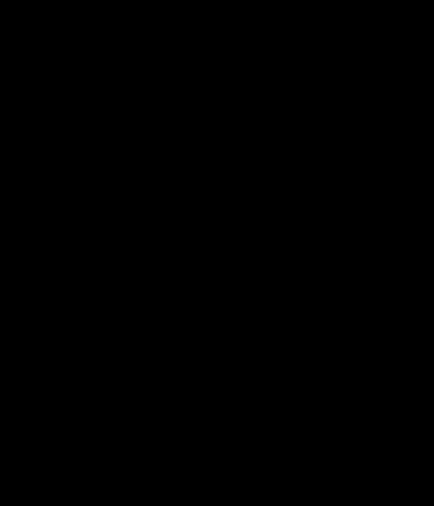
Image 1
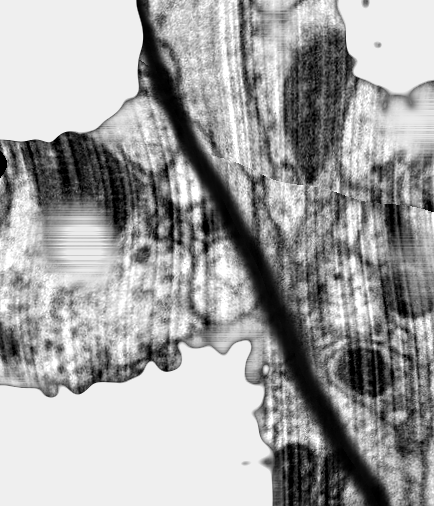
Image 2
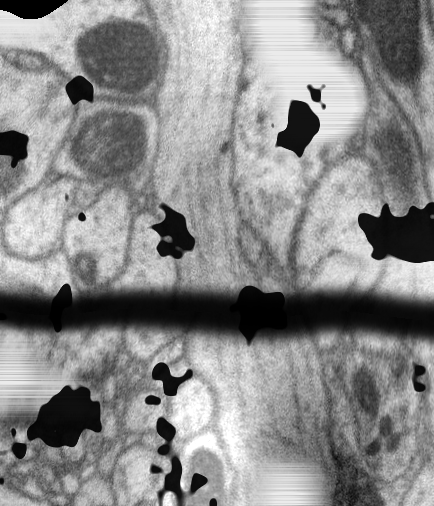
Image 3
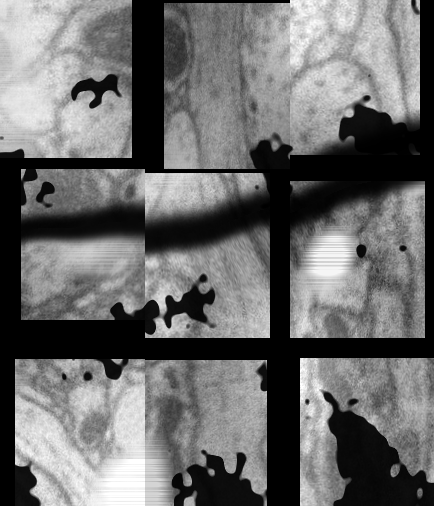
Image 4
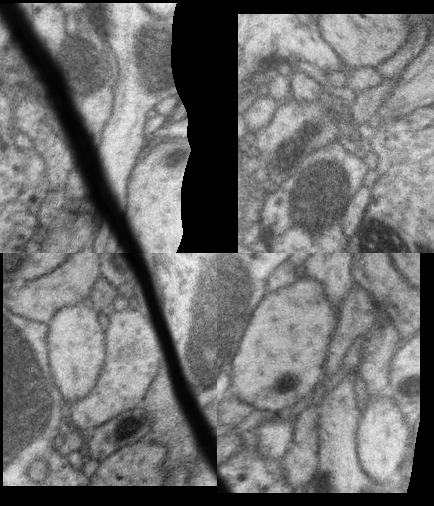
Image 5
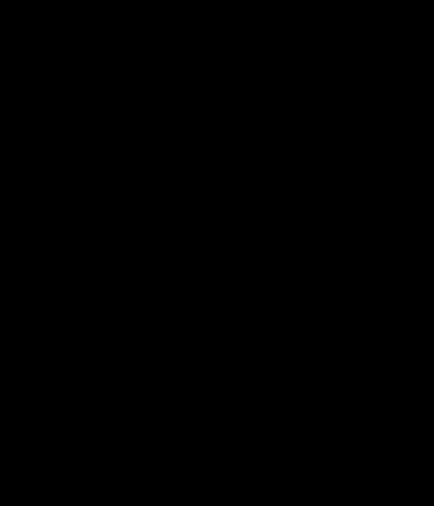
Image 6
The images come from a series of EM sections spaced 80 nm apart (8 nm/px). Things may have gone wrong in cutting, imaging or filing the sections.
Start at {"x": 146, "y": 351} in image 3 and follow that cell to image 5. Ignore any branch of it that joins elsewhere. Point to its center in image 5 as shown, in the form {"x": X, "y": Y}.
{"x": 368, "y": 25}

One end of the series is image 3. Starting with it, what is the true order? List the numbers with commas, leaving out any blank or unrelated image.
3, 4, 2, 5

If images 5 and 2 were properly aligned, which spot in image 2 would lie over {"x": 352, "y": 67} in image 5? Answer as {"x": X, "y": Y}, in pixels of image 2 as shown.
{"x": 232, "y": 320}

